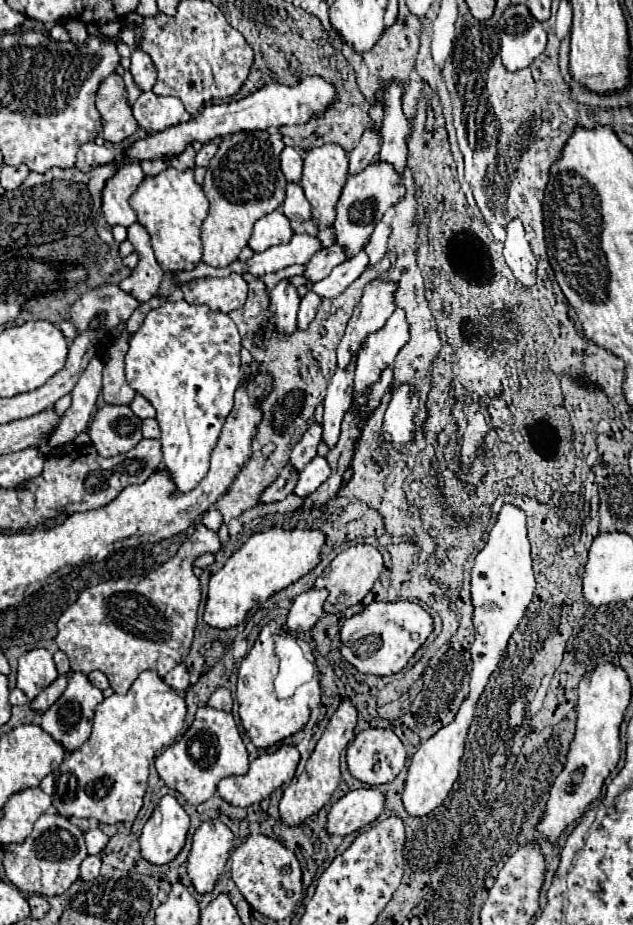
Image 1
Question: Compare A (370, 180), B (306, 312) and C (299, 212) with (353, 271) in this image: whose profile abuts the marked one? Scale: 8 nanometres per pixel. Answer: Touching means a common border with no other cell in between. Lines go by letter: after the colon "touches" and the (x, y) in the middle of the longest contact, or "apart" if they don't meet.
A: touches (356, 254)
B: touches (315, 293)
C: apart

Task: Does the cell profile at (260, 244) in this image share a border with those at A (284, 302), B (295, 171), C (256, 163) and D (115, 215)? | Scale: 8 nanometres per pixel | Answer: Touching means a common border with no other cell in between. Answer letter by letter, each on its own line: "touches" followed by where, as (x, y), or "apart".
A: apart
B: apart
C: touches (256, 220)
D: apart

